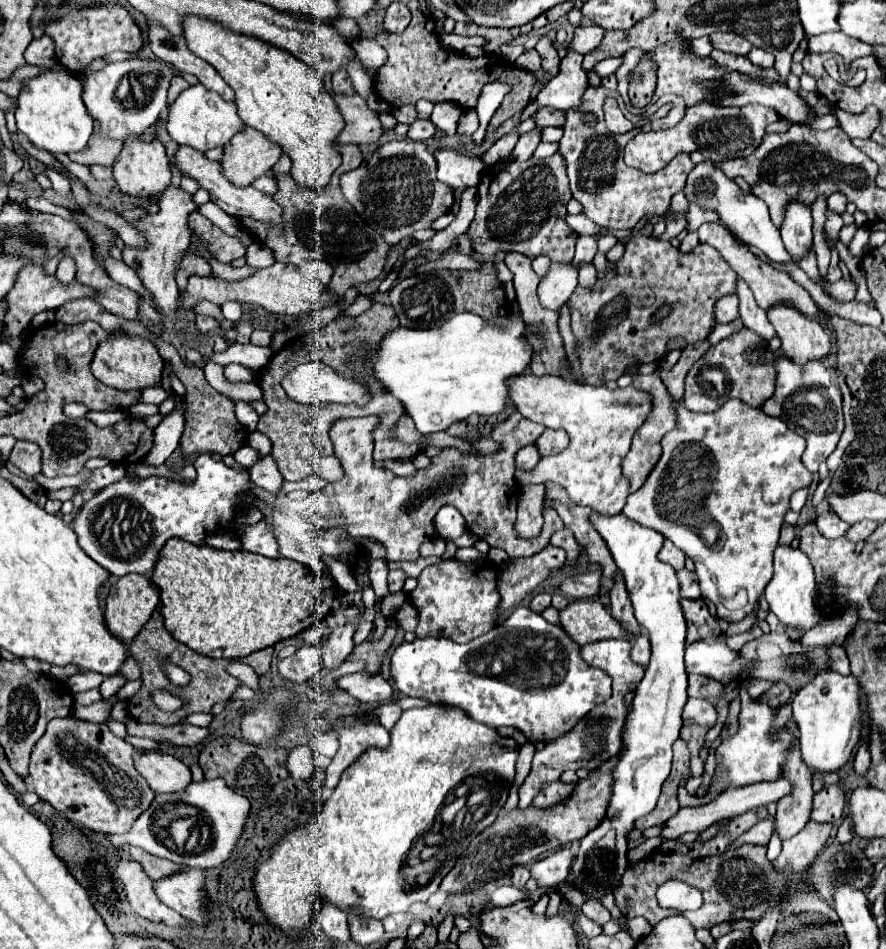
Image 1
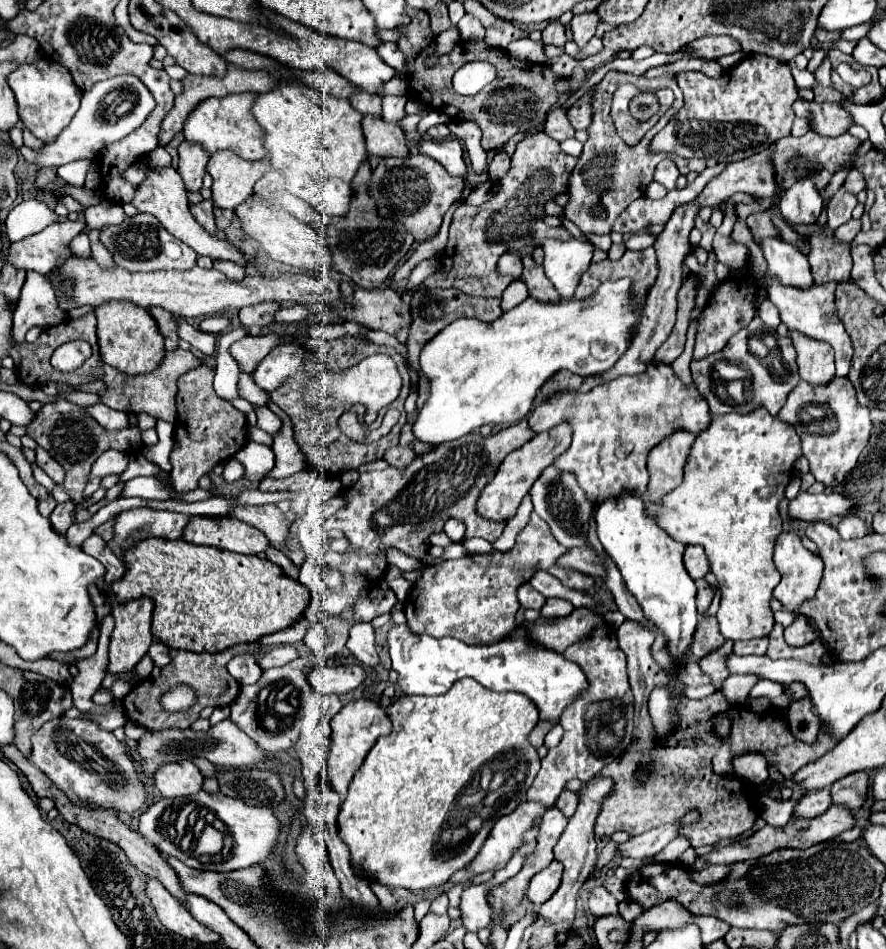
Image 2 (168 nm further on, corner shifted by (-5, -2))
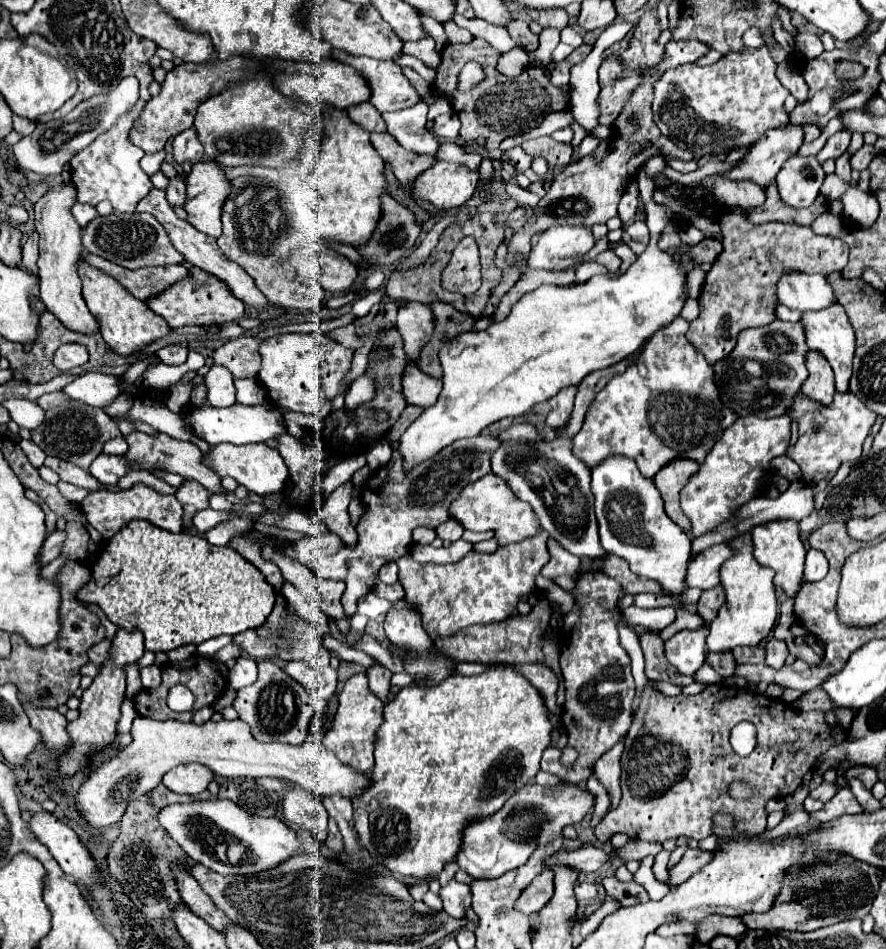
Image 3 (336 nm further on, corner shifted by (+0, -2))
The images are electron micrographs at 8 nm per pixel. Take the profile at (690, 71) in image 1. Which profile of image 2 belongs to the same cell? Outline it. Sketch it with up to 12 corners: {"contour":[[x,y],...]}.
{"contour":[[796,99],[796,117],[828,137],[846,133],[850,115],[838,103]]}

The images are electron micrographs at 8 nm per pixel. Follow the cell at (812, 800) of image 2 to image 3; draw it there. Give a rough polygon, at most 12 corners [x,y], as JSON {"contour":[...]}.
{"contour":[[823,781],[809,795],[827,803],[835,793],[837,785]]}

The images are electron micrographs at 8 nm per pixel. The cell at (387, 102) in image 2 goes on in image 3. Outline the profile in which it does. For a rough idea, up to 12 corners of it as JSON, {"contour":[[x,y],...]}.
{"contour":[[429,107],[383,113],[389,135],[421,155],[437,155],[427,129]]}

